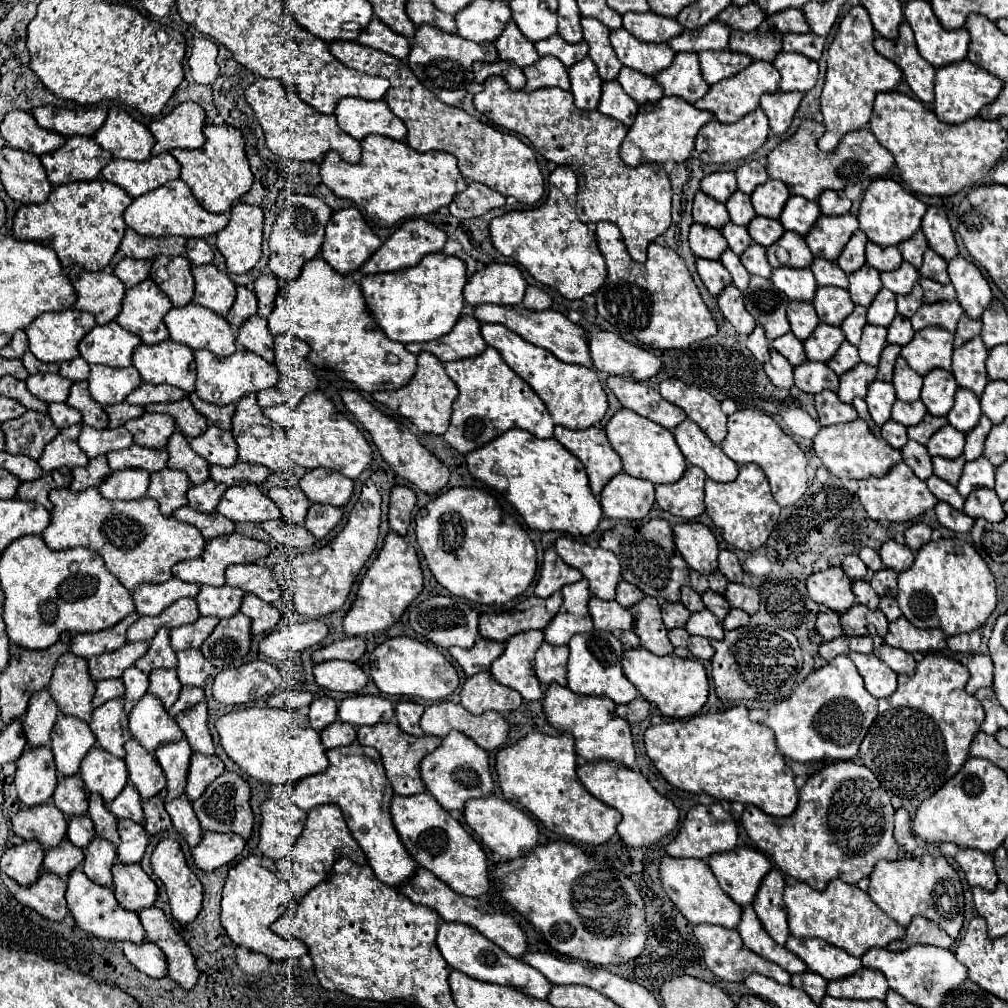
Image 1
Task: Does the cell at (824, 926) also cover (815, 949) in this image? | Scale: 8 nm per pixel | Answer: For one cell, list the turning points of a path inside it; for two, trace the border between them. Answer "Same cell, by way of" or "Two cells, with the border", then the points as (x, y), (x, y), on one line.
Two cells, with the border (790, 935), (795, 936), (795, 938), (818, 938), (825, 940), (825, 942), (841, 948), (841, 950), (845, 950), (845, 952), (853, 956), (860, 957)

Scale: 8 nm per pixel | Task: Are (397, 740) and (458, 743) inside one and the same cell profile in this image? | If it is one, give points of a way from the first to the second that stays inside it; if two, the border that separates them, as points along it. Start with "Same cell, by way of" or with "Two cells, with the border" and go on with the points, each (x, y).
Two cells, with the border (426, 791), (425, 785), (421, 780), (420, 765), (431, 752), (434, 752), (441, 746), (442, 739)

